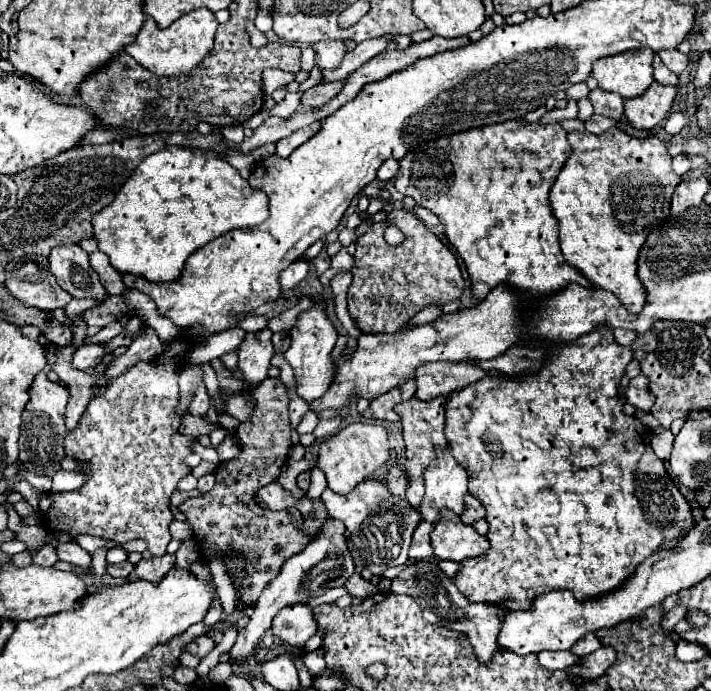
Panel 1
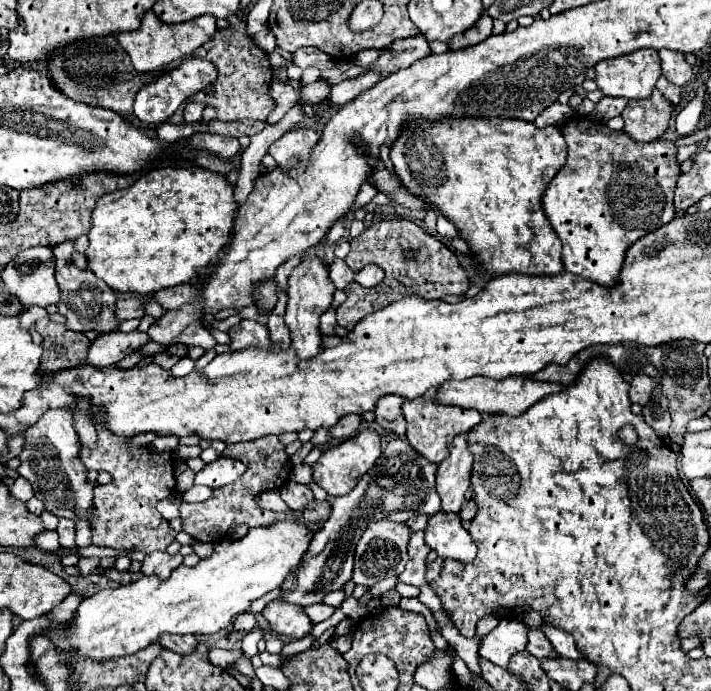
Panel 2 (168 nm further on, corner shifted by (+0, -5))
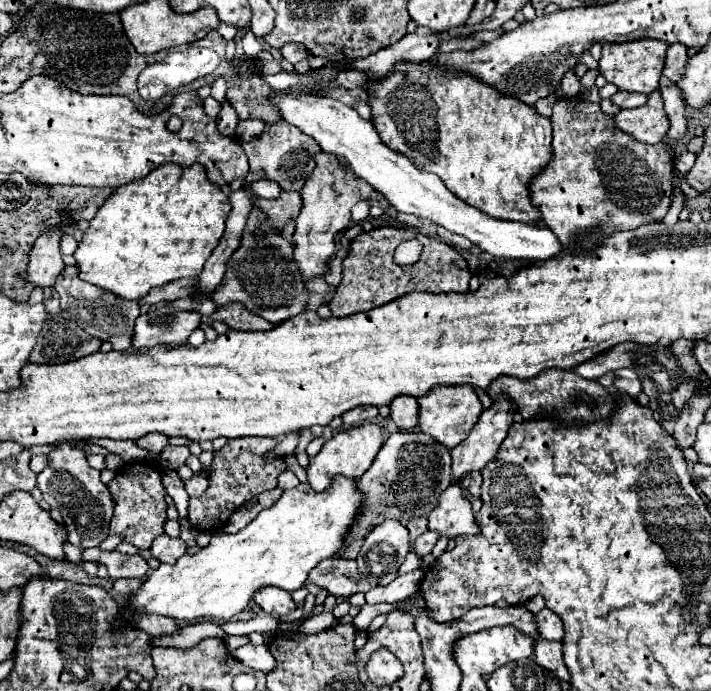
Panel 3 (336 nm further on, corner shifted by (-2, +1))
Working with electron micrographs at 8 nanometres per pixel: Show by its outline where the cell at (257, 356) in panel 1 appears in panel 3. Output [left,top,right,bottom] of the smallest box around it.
[208,303,274,331]

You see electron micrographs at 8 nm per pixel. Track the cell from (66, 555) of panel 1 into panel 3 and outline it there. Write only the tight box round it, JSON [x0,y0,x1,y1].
[84,549,150,579]

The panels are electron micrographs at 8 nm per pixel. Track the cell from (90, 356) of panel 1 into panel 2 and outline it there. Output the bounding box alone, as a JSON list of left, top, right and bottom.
[84,333,148,367]

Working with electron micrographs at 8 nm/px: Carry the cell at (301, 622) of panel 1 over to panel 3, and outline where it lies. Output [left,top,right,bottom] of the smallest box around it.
[252,585,296,617]

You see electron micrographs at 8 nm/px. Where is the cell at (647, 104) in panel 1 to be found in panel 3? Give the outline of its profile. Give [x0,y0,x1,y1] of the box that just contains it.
[614,91,668,145]

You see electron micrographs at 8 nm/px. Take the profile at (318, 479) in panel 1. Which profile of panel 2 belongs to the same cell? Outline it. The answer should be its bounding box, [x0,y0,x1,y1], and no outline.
[290,465,314,483]

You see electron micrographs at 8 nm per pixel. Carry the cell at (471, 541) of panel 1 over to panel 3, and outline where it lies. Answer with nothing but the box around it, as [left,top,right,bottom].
[428,485,478,537]

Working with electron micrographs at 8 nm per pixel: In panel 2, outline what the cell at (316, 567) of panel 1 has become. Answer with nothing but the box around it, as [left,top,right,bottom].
[280,441,440,607]

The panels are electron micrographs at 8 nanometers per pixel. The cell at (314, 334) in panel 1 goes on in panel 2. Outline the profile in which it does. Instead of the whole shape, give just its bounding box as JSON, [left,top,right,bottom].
[286,257,336,359]

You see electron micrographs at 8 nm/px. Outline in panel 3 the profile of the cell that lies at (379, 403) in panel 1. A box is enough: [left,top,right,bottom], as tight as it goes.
[390,395,418,429]

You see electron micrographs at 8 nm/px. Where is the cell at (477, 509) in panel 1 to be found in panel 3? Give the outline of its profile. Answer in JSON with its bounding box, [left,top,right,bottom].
[460,471,482,497]

